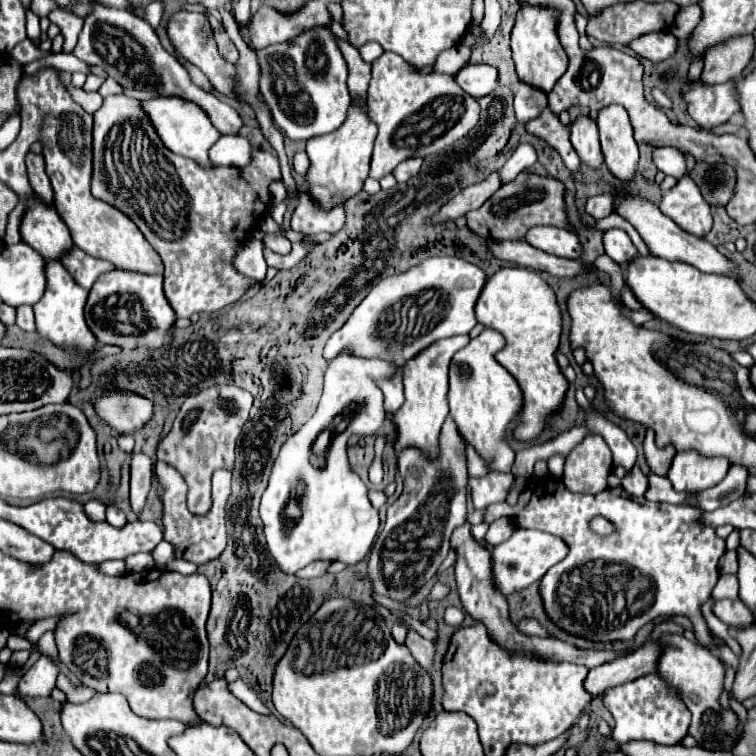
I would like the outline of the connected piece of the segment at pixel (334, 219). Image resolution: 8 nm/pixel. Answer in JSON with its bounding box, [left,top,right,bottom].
[291,192,345,236]

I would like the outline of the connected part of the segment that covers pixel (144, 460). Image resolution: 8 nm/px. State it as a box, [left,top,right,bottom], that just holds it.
[129,452,153,514]

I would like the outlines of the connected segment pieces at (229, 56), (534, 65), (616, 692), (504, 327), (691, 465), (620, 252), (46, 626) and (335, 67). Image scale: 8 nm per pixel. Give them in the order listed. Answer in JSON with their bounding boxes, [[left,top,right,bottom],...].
[[213,30,239,62],[511,2,567,94],[603,672,691,744],[475,268,569,440],[667,452,729,490],[603,228,637,264],[24,617,58,643],[257,28,351,140]]

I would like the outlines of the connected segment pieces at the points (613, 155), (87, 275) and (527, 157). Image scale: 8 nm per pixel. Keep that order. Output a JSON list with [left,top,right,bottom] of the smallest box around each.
[[597,104,639,180],[61,246,113,290],[499,144,537,184]]

